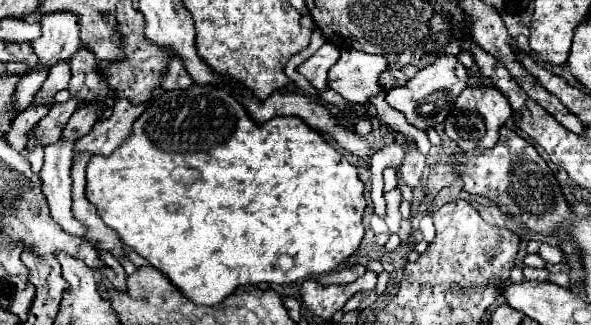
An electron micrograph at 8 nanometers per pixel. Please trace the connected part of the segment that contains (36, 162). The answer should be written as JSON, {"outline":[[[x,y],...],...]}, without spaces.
{"outline":[[[42,146],[32,148],[32,150],[26,154],[26,158],[30,160],[32,170],[38,174],[38,172],[40,172],[40,168],[42,168],[42,164],[44,164],[44,150],[42,150]]]}

